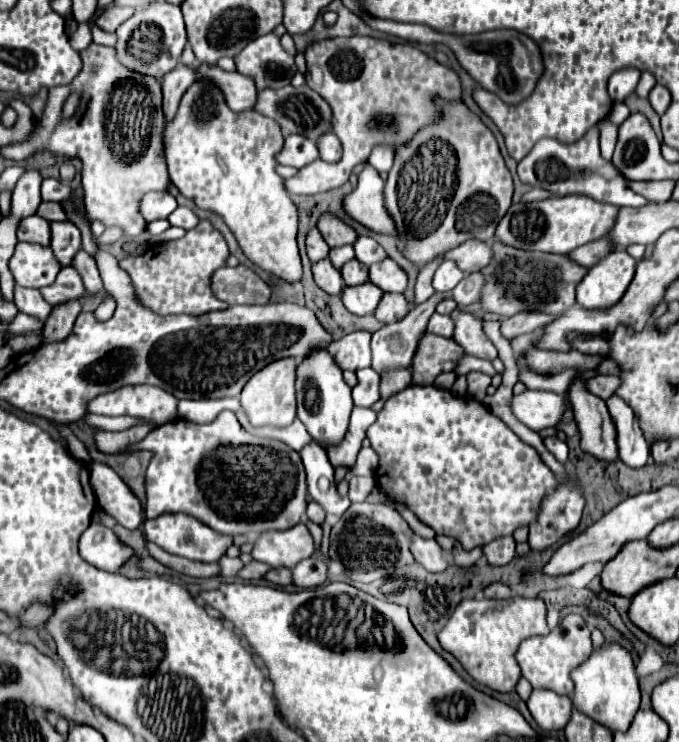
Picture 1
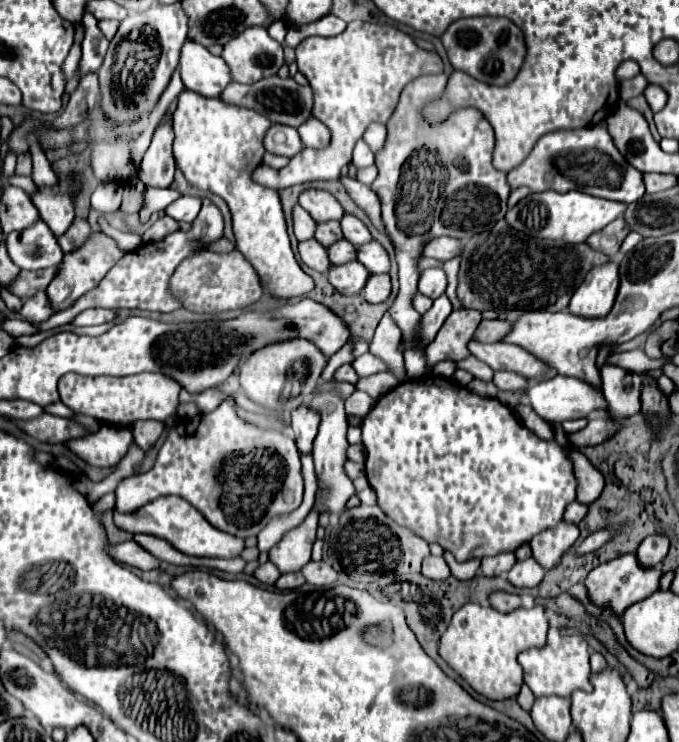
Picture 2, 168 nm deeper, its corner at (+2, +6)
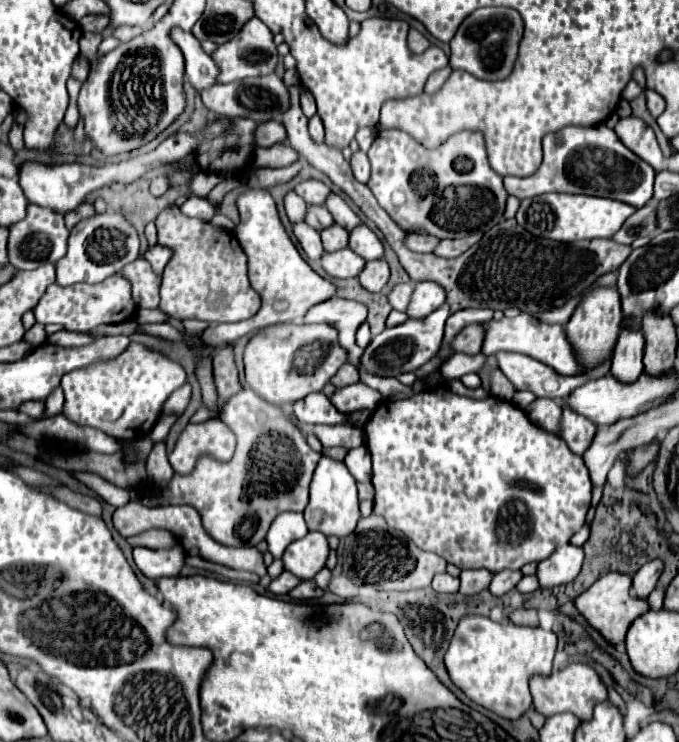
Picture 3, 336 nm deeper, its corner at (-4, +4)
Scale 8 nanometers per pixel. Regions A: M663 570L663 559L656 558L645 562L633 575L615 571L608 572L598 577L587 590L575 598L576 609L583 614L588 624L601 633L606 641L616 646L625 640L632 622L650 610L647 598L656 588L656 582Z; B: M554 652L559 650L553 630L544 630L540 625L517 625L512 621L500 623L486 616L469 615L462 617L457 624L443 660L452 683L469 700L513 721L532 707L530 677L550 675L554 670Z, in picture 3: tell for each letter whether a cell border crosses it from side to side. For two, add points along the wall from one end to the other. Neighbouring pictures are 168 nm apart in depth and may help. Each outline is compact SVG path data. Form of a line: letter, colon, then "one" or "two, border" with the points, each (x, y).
A: two, border (633, 575), (631, 590), (639, 597), (646, 599)
B: one

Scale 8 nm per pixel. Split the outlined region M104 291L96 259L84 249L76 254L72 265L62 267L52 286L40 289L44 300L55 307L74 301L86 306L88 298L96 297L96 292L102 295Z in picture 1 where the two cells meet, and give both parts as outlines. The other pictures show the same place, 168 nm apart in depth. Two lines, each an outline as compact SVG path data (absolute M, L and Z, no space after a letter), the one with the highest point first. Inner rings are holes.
M81 249L72 261L72 266L79 270L88 293L91 293L93 297L96 297L96 292L101 292L100 295L104 294L104 283L100 277L95 257Z
M72 265L62 267L52 286L40 289L40 293L49 305L55 307L74 301L86 306L86 300L93 298L85 288L79 270L76 270Z

